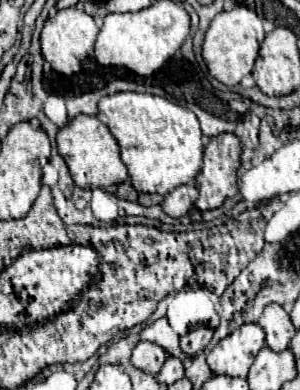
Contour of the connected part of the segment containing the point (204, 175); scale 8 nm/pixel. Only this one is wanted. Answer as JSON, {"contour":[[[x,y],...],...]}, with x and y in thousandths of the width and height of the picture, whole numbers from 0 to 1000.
{"contour":[[[780,344],[707,349],[680,379],[680,421],[653,451],[667,492],[660,538],[727,533],[753,508],[773,508],[787,482],[787,436],[800,426],[800,359]]]}

